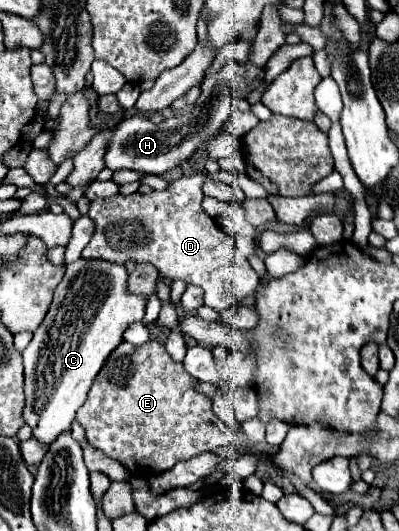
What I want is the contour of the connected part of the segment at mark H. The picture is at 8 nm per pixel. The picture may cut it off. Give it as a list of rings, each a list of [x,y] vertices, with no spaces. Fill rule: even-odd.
[[[229,62],[221,72],[211,74],[203,80],[201,96],[195,102],[191,116],[173,116],[161,124],[153,124],[143,114],[133,114],[121,120],[107,142],[105,152],[105,166],[109,170],[137,170],[143,174],[161,176],[167,170],[179,166],[181,162],[189,160],[197,146],[205,144],[213,138],[227,122],[231,114],[231,104],[235,96],[241,96],[247,86],[245,70],[239,62]]]

